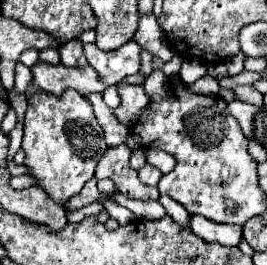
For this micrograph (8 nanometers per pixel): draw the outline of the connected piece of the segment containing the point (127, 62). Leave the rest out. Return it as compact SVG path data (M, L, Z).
M129 41L115 51L101 51L95 43L83 45L83 49L91 67L103 77L103 81L107 81L107 85L117 85L123 77L139 73L141 45L135 41Z

